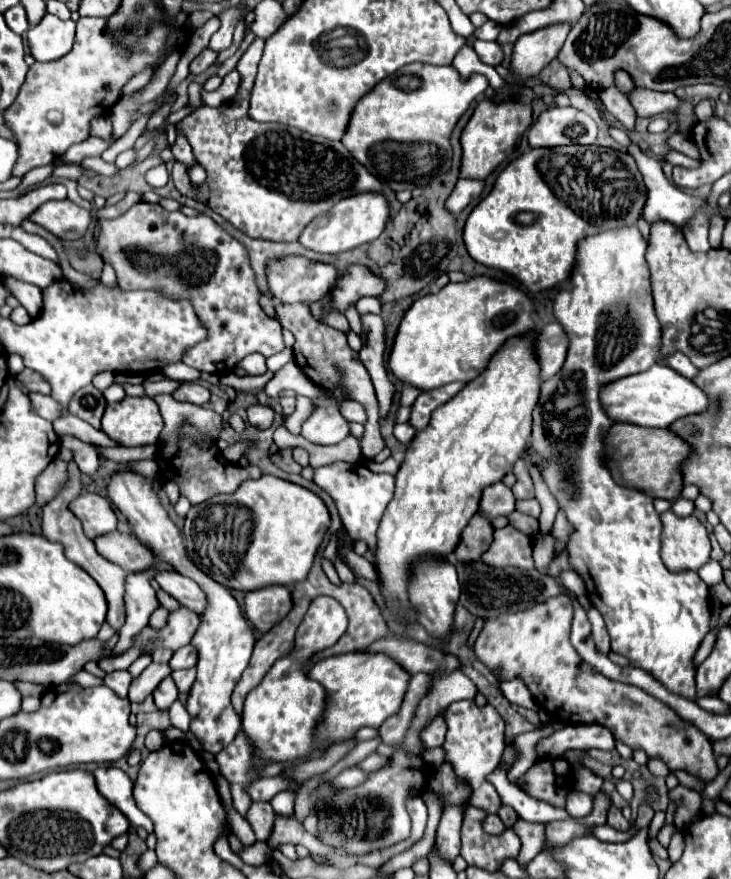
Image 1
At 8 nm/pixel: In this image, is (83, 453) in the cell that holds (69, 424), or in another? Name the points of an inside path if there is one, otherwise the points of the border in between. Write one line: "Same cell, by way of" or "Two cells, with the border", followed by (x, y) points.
Two cells, with the border (59, 438), (67, 435), (73, 436), (75, 439), (77, 439), (77, 441), (82, 441), (86, 444), (91, 444), (94, 447)

